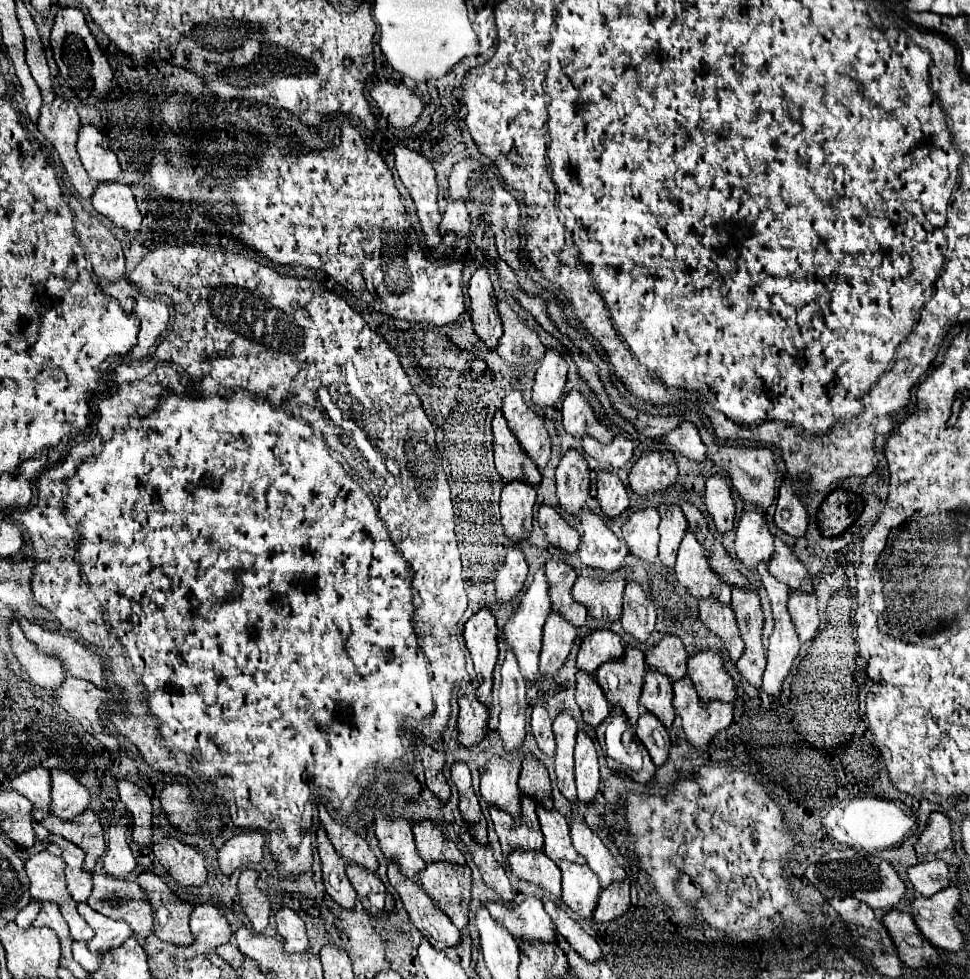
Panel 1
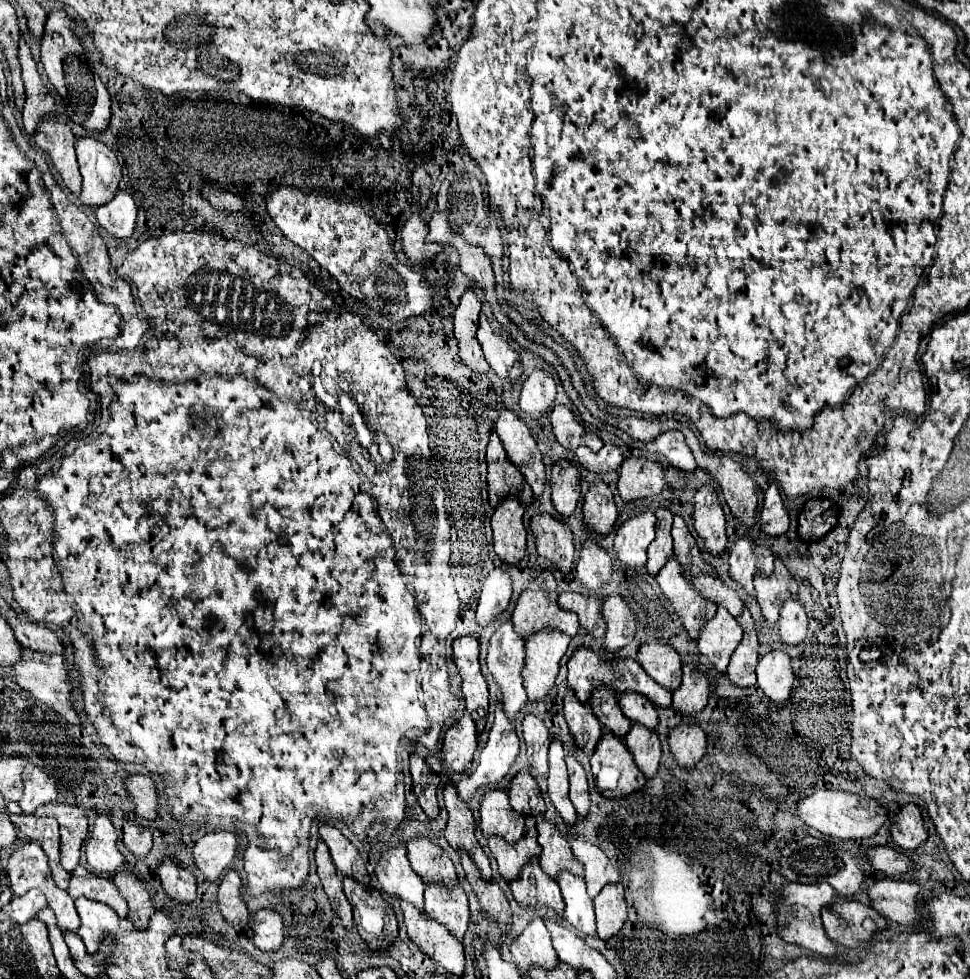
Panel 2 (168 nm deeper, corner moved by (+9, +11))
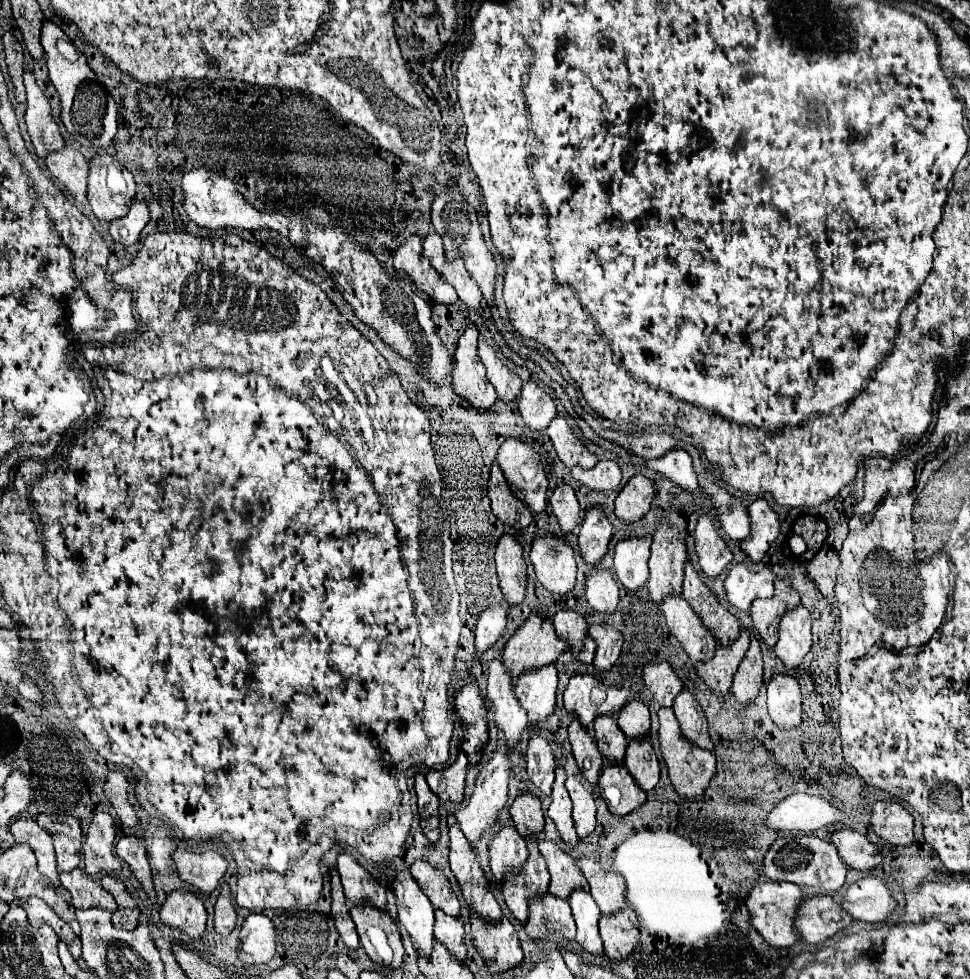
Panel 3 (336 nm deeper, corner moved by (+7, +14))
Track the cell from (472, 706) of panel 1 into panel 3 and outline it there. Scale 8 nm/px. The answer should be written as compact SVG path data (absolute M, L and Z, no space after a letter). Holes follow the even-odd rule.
M458 746L458 758L454 764L442 770L442 782L444 782L444 792L442 800L452 800L452 802L462 802L464 798L464 786L466 786L466 770L468 770L468 758L462 754Z

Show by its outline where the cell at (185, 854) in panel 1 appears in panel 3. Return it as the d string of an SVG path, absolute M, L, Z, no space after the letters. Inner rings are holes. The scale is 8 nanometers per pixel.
M174 890L160 908L160 922L184 930L192 938L200 938L206 926L206 910L202 900L188 890Z

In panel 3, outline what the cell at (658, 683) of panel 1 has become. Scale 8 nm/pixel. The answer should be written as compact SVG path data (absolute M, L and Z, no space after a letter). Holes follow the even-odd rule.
M630 700L618 714L618 726L628 738L644 738L650 730L650 710L642 700Z

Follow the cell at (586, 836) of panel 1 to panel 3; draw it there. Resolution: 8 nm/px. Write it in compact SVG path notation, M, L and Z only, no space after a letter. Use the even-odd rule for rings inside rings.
M590 856L576 858L576 864L584 872L590 886L590 894L604 914L614 914L626 906L626 898L624 898L626 886L622 876L604 870L600 862Z

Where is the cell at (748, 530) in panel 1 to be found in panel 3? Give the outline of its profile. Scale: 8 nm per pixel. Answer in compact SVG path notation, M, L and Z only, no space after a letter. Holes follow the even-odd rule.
M744 562L734 564L724 582L728 602L740 610L748 610L756 598L770 598L774 592L774 574L764 568L760 572L748 570Z

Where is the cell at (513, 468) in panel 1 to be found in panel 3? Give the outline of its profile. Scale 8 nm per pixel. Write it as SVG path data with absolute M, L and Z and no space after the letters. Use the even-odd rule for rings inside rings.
M494 462L490 470L488 496L492 500L492 512L502 524L514 530L528 528L528 524L532 522L532 512L522 500L514 496L512 488L508 488L508 480L504 478L504 472L498 466L498 462Z

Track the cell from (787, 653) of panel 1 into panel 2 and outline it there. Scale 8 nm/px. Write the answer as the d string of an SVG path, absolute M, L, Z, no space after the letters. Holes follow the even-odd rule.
M780 649L764 655L758 663L756 675L758 687L764 691L764 695L778 707L784 707L794 685L794 669L790 657Z

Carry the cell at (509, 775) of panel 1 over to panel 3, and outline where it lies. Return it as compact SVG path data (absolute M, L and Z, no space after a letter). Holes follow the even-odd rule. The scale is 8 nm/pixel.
M504 824L492 836L488 844L488 852L490 852L490 868L498 884L502 884L502 876L506 872L520 870L528 858L526 840L522 834L516 832L512 824Z

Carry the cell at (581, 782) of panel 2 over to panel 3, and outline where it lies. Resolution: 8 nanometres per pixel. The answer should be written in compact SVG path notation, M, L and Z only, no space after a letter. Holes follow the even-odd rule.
M568 776L566 788L570 792L570 798L574 802L574 826L580 838L588 836L596 828L596 800L592 792L584 786L580 776Z

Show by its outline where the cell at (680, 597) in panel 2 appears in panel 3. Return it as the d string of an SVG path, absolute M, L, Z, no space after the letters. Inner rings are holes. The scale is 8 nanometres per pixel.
M666 596L666 600L662 600L662 610L670 632L680 640L682 648L694 662L714 656L714 636L710 636L708 628L698 620L698 614L682 596Z

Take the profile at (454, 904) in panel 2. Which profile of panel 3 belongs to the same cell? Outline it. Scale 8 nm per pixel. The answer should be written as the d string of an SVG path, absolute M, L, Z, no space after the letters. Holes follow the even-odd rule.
M436 910L434 936L460 960L466 958L466 942L464 942L464 920L462 916L446 916L446 912Z

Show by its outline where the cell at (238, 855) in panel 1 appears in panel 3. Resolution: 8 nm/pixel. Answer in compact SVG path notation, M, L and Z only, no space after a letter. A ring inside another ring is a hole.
M178 846L172 858L178 866L180 876L194 890L200 890L204 894L210 894L216 890L216 886L220 884L228 868L228 860L216 850L192 852L186 846Z

